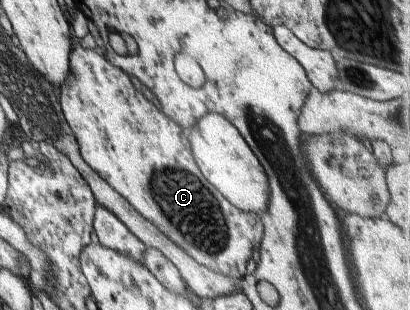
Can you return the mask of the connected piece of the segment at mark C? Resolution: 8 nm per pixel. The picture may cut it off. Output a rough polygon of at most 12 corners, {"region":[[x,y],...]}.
{"region":[[74,39],[60,103],[84,161],[240,281],[264,235],[188,133]]}

